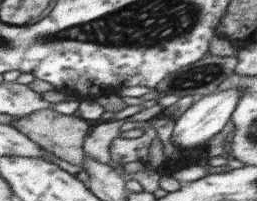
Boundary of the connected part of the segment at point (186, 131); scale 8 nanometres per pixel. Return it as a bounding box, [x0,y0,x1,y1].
[173,88,241,149]

